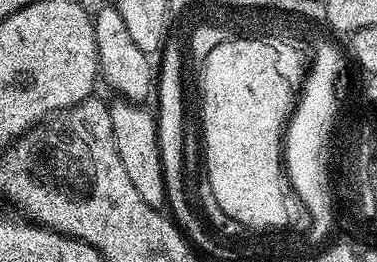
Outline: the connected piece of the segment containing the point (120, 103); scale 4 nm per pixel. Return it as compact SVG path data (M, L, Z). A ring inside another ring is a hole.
M126 99L112 100L109 105L109 119L113 123L113 143L117 147L117 155L121 155L121 163L129 180L133 183L137 195L149 203L149 207L162 210L168 204L166 179L163 177L162 155L158 149L158 127L156 114L142 104Z

